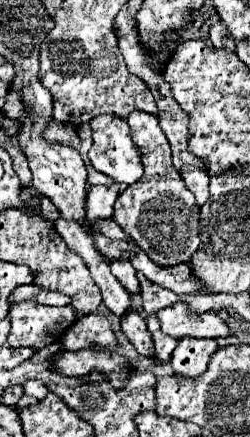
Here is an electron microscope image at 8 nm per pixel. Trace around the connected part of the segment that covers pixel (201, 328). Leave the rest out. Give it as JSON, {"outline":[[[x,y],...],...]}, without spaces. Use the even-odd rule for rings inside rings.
{"outline":[[[178,302],[170,308],[160,310],[158,314],[162,332],[180,340],[184,336],[192,336],[192,338],[220,338],[220,336],[228,336],[228,324],[216,316],[216,312],[204,312],[204,314],[196,314],[190,312],[186,304]]]}

